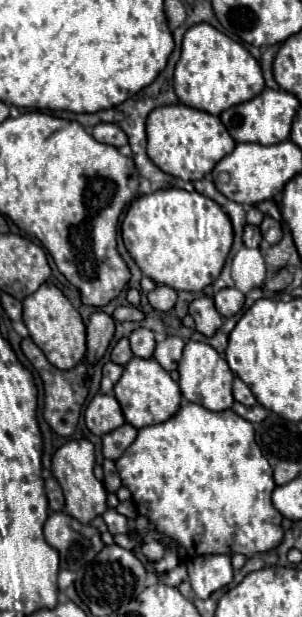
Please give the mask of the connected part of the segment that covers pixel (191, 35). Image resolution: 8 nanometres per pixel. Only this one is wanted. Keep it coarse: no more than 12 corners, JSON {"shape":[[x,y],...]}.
{"shape":[[208,23],[184,35],[180,103],[218,117],[260,95],[260,63]]}

